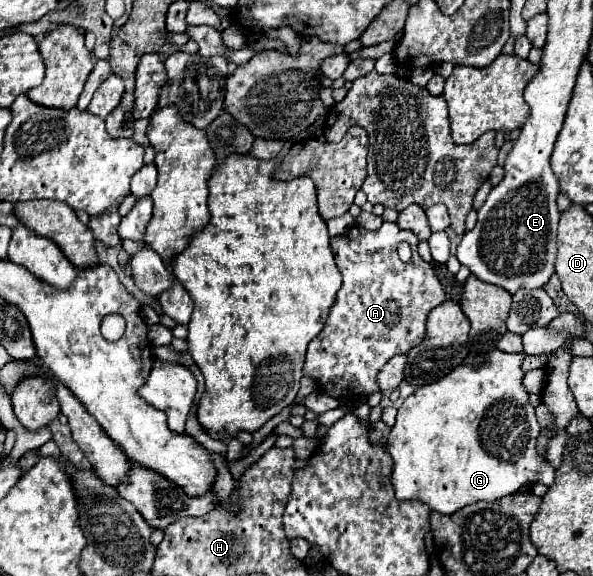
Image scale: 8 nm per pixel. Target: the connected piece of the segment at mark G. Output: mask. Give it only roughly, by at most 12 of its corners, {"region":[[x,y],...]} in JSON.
{"region":[[523,353],[409,395],[399,501],[437,513],[551,485]]}

